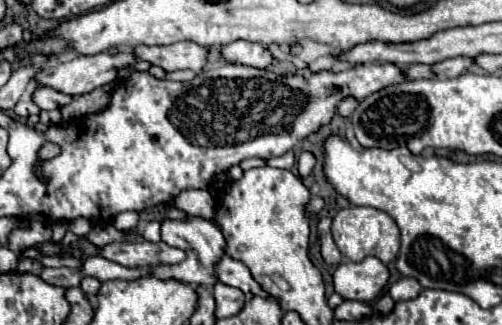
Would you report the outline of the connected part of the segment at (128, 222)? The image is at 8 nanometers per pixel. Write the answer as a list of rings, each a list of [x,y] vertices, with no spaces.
[[[126,211],[114,217],[114,227],[120,231],[130,231],[138,225],[138,221],[140,221],[140,215],[136,211]]]

